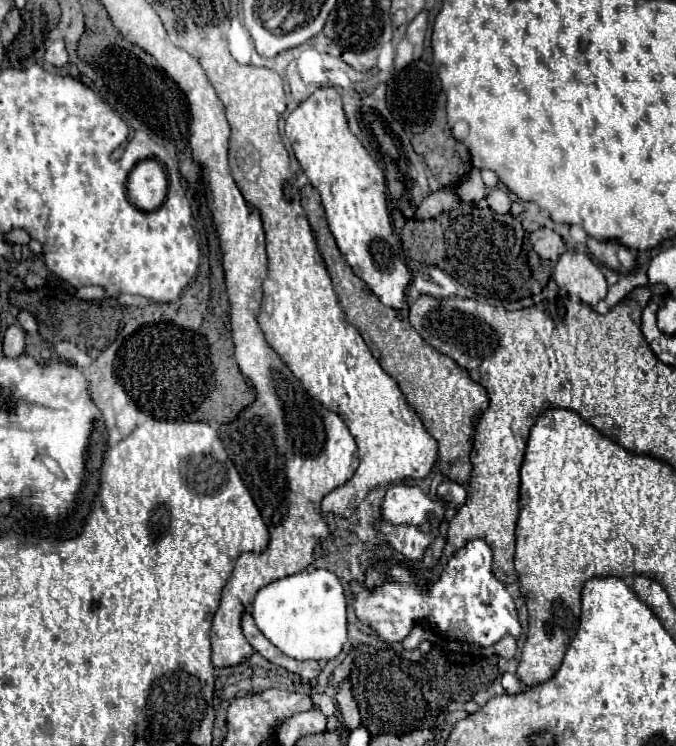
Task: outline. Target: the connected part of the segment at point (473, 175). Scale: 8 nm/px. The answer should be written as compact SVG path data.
M474 168L466 180L458 186L458 196L462 202L468 202L468 204L478 204L482 198L486 198L488 190L480 178L480 170Z

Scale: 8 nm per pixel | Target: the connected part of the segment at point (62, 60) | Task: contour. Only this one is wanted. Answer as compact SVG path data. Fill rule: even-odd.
M56 38L46 46L46 62L54 64L54 66L64 66L68 62L68 52L66 52L66 44L64 38Z

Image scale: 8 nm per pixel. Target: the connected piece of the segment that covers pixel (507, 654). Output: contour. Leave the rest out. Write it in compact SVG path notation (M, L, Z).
M502 636L498 642L494 642L494 644L490 646L490 650L492 650L494 654L506 658L506 660L512 660L514 654L516 654L516 640L514 640L512 636Z

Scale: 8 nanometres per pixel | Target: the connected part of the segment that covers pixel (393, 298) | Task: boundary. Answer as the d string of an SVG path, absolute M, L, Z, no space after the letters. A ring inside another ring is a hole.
M322 88L304 100L286 118L286 136L300 168L322 198L330 232L342 256L384 306L400 310L404 306L410 272L404 264L400 240L392 230L384 192L385 175L362 142L350 134L338 90Z

